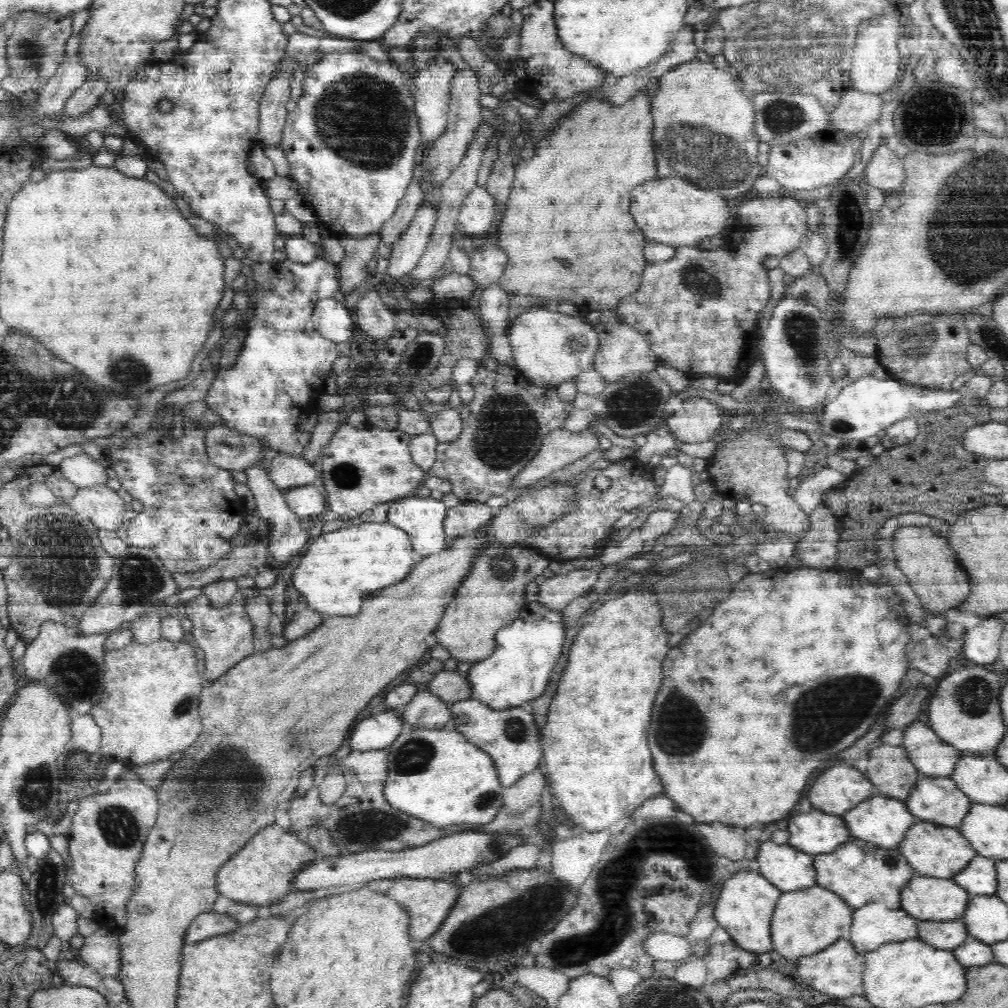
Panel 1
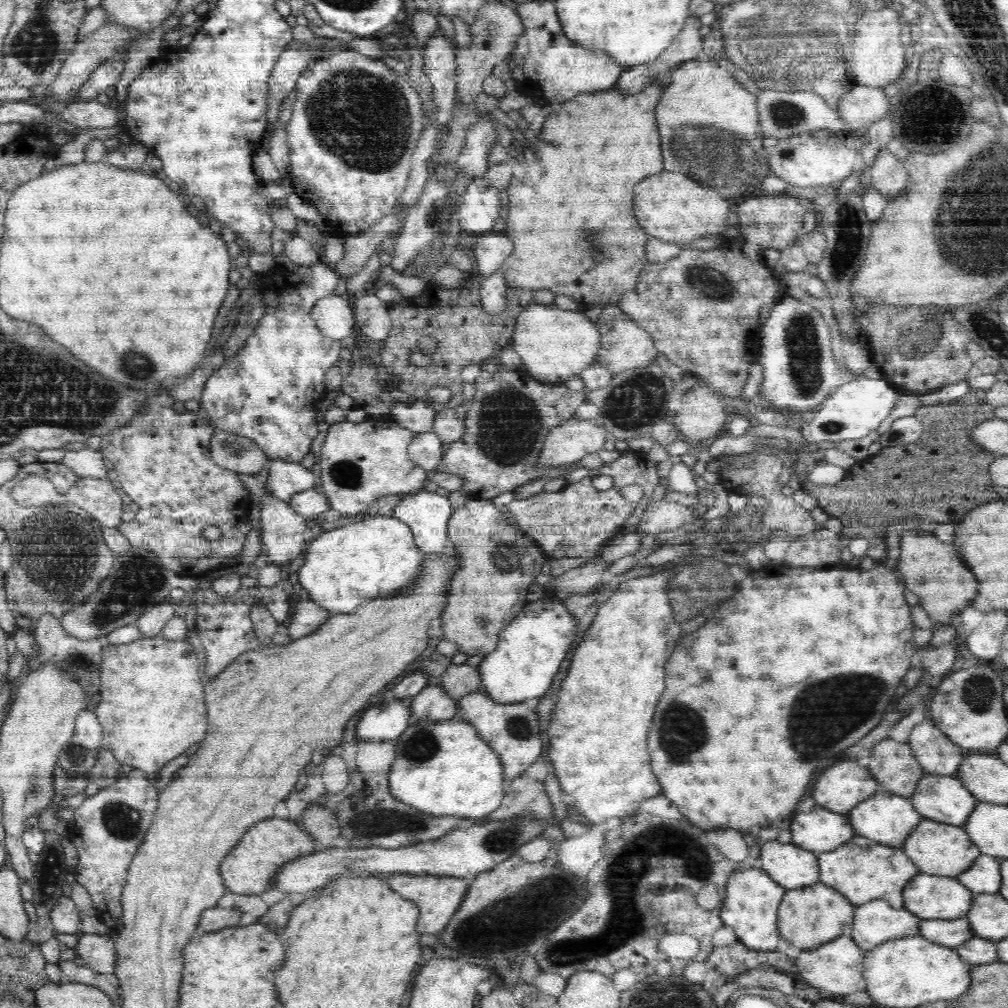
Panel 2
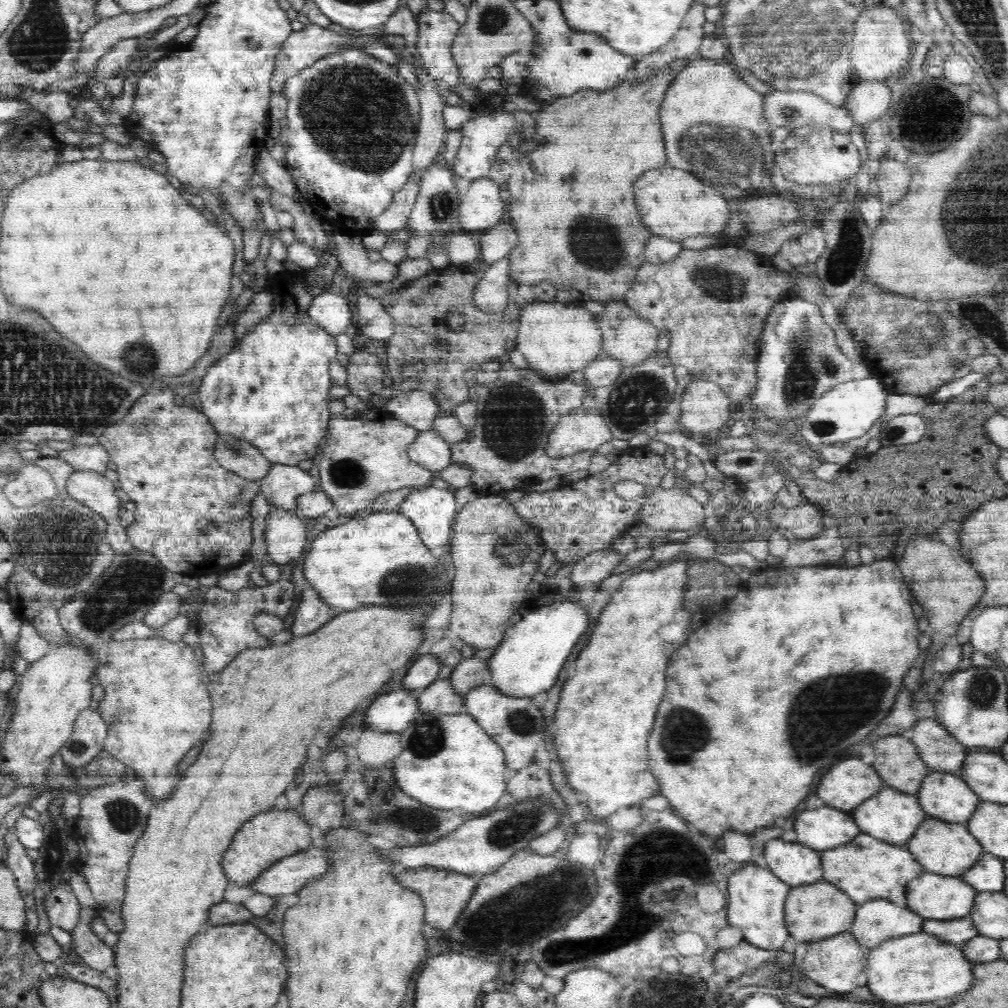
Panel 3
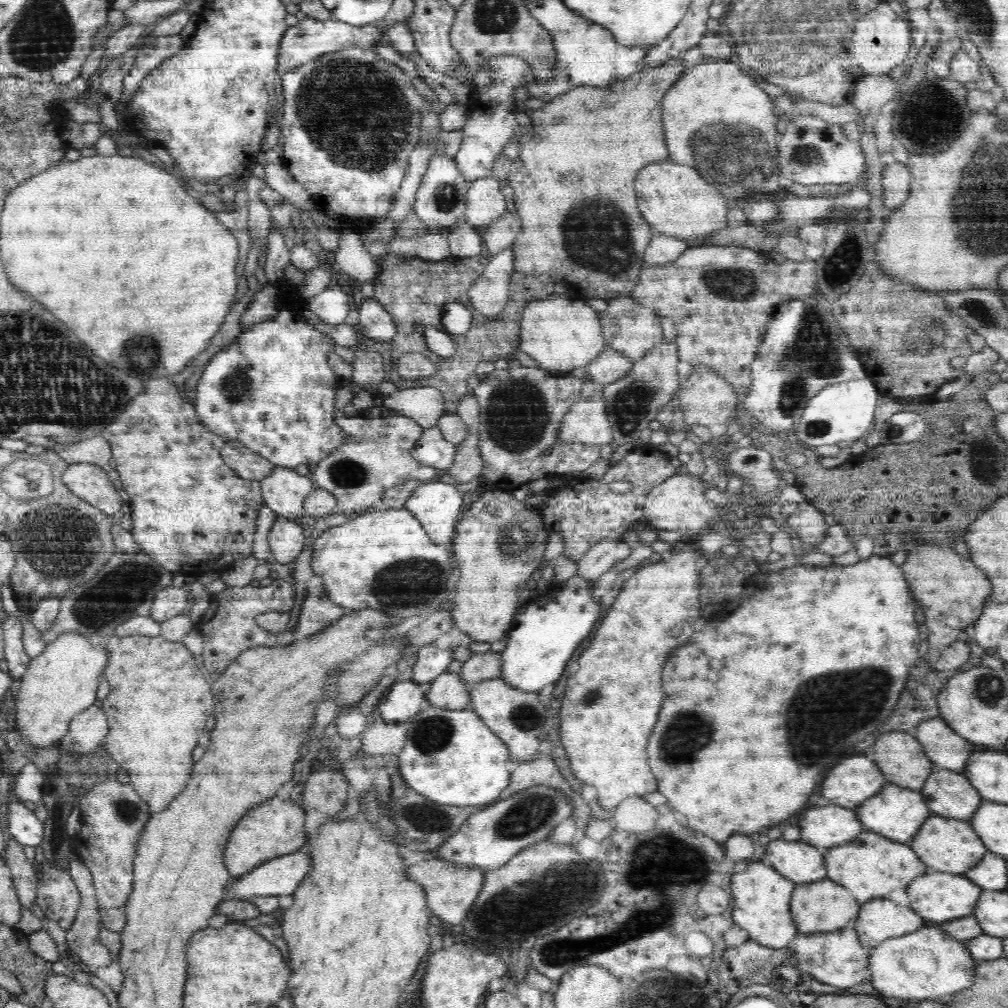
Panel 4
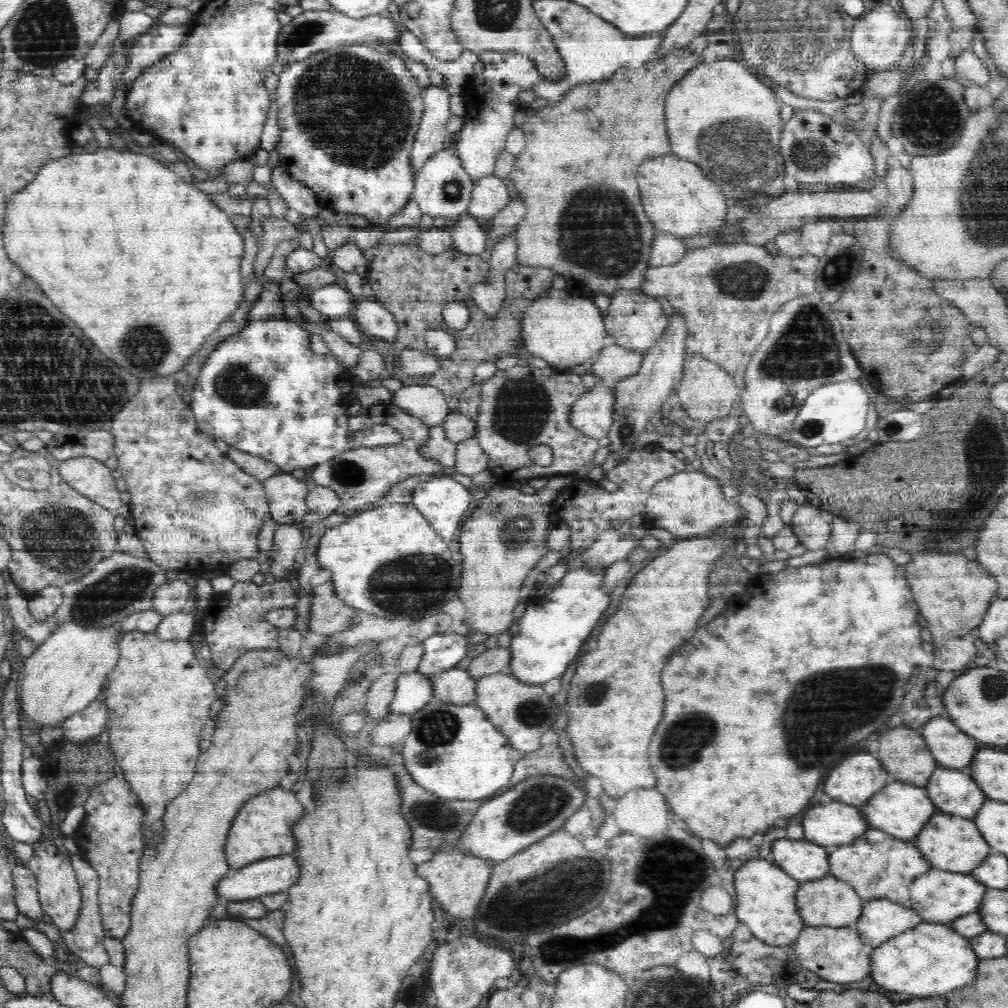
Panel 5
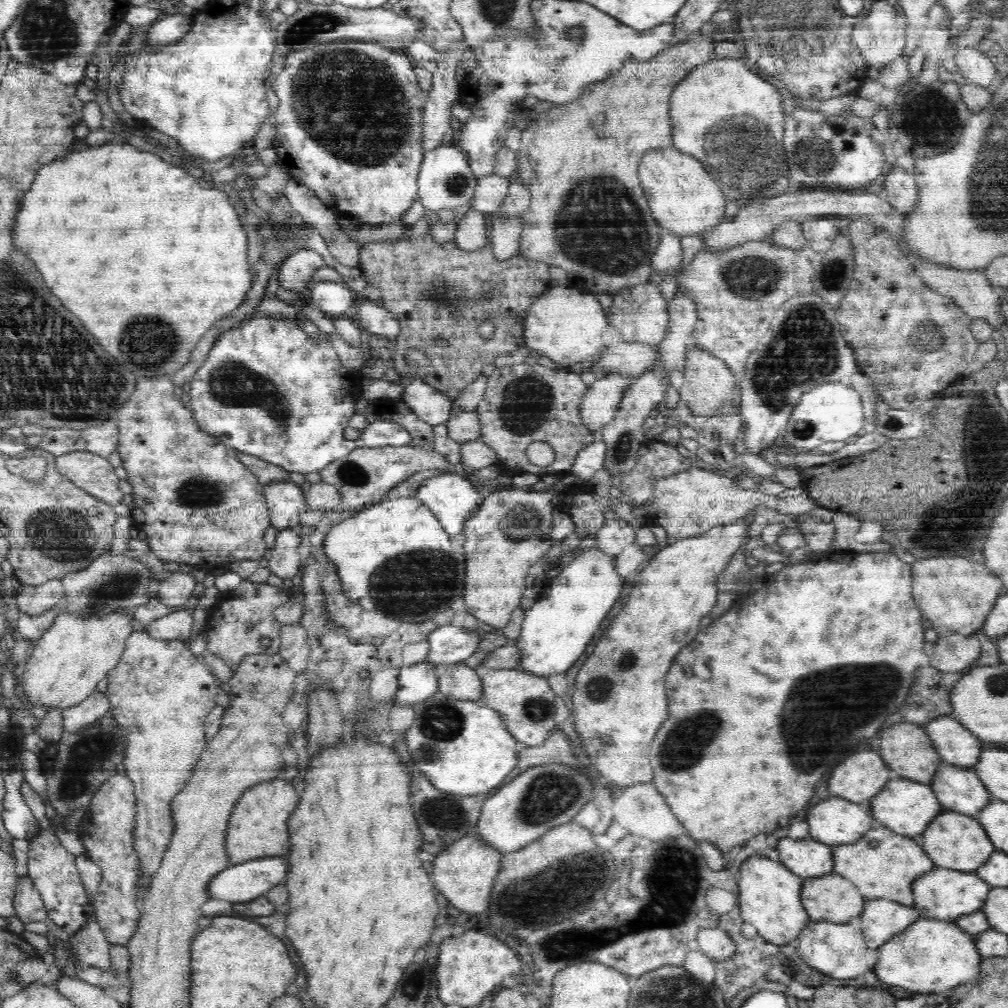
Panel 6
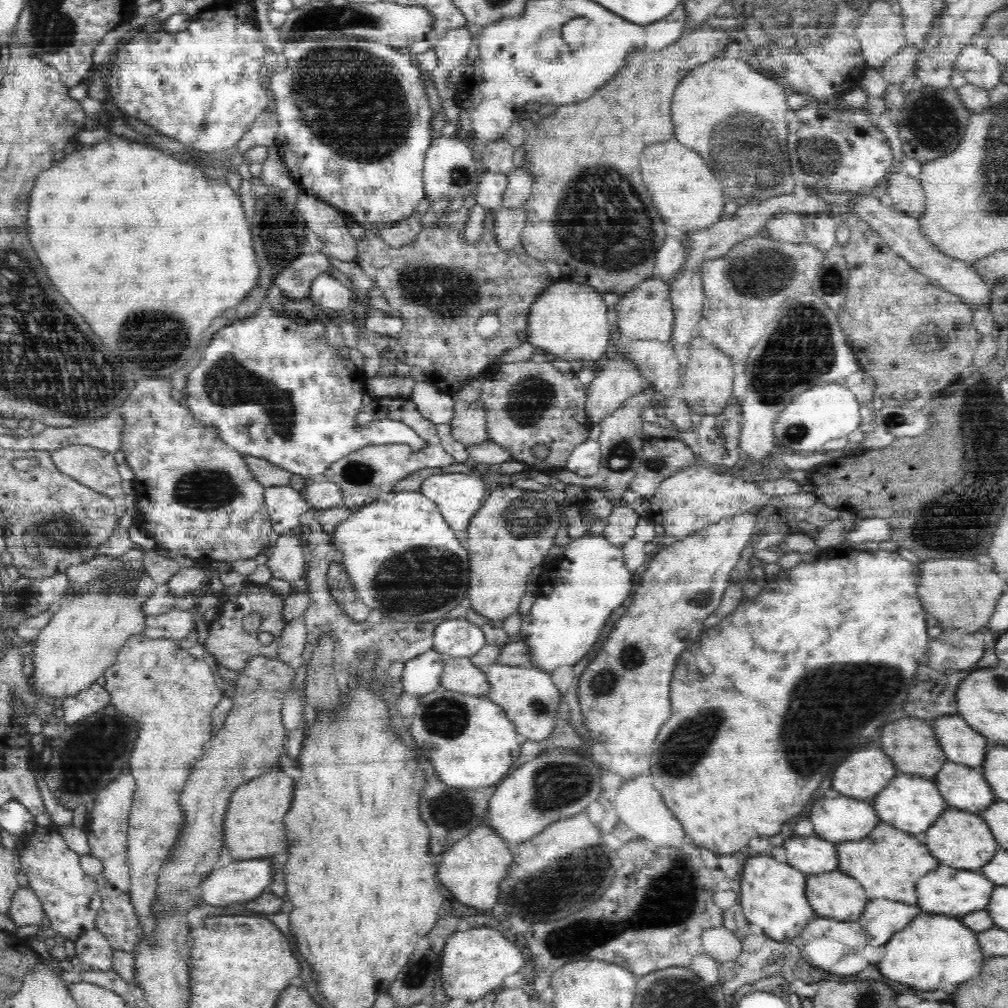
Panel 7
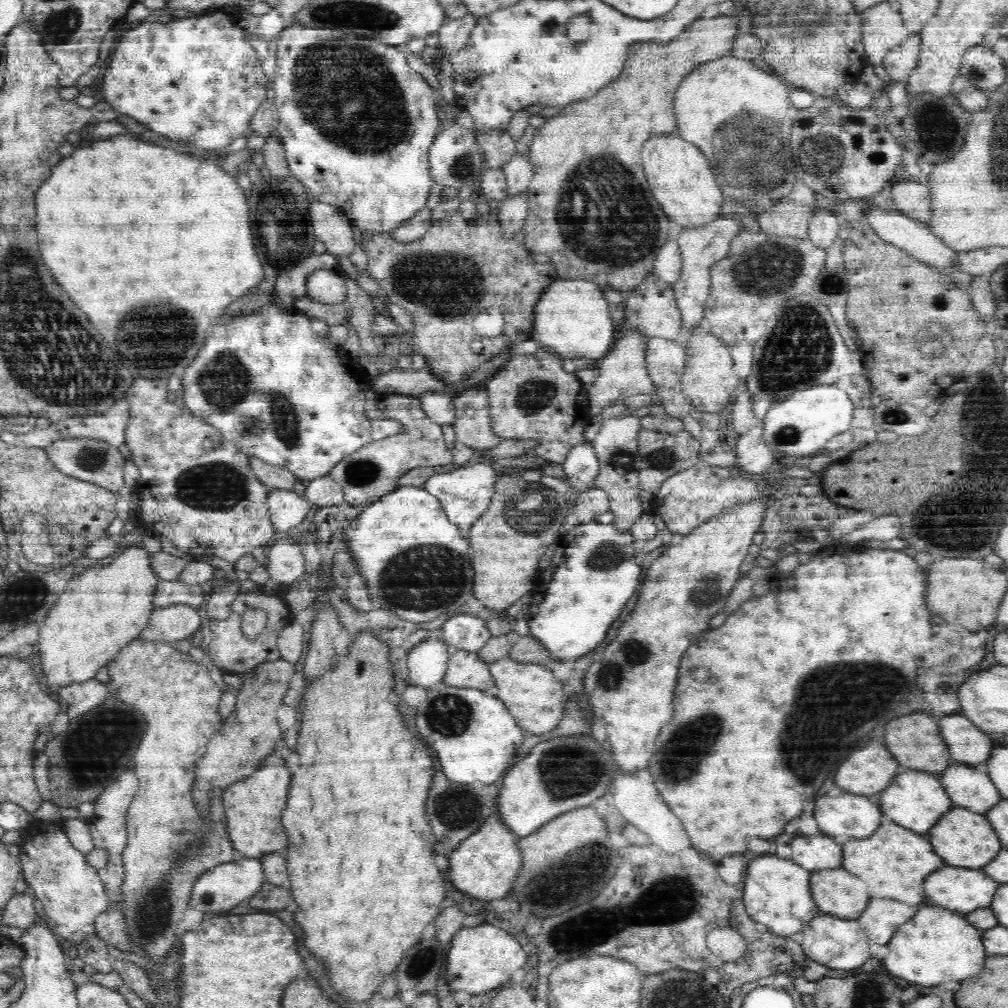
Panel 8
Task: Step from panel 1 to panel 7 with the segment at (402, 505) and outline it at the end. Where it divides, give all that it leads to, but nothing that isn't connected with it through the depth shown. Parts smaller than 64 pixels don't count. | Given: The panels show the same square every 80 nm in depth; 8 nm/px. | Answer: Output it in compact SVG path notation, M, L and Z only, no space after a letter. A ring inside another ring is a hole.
M443 473L423 480L420 492L436 503L452 530L462 532L484 502L480 474Z

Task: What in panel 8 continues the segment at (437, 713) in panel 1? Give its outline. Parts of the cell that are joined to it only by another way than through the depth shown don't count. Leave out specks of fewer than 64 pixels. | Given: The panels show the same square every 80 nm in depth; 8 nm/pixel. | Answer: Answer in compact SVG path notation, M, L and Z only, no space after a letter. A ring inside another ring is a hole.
M453 651L442 682L452 687L474 687L490 692L495 687L489 664L474 651Z

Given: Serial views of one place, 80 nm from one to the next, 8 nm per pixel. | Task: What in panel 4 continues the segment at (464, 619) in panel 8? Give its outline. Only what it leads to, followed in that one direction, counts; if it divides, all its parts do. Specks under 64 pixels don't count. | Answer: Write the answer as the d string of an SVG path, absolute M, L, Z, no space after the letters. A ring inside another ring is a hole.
M434 644L424 646L412 669L414 683L432 683L440 674L446 673L447 666L454 661L455 648L438 650Z

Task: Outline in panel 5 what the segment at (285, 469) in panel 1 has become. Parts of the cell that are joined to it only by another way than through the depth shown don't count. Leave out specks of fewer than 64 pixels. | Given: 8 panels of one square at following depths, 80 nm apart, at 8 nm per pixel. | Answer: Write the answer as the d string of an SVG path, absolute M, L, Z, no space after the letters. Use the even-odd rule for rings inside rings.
M276 473L263 482L269 506L269 514L278 525L297 525L309 508L306 504L311 482L298 479L291 473Z

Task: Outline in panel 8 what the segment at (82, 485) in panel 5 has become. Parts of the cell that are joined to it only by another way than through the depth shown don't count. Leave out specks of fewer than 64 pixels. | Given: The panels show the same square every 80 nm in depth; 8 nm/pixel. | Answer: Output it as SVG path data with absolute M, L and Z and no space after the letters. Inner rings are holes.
M79 436L54 439L45 446L49 459L61 473L84 482L98 483L118 493L124 486L123 468L126 459L118 448L106 439L80 438Z

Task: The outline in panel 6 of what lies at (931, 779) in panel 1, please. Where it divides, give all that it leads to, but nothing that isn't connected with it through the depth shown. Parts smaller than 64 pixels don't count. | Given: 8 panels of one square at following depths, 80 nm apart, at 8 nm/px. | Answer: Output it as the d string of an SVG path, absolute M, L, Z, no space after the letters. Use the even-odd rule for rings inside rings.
M942 764L930 785L943 810L978 816L979 812L993 800L976 773L954 764Z

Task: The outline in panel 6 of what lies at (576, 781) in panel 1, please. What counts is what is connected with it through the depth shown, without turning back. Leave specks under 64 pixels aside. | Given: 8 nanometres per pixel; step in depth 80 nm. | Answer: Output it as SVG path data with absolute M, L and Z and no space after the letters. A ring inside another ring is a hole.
M734 520L734 524L726 523L720 526L714 526L710 530L704 531L702 534L696 535L695 537L688 537L683 539L678 539L674 542L668 542L668 546L660 551L658 551L650 560L648 565L640 572L638 576L638 582L634 584L630 594L628 594L628 600L622 608L622 612L618 614L612 620L612 624L606 628L600 638L600 642L596 644L596 648L592 654L590 654L584 664L578 670L578 676L576 676L576 683L574 684L573 691L571 692L571 699L573 702L572 713L574 715L574 730L577 732L577 737L580 738L580 742L584 747L584 752L588 755L590 759L590 767L599 772L604 778L607 778L611 784L610 786L620 786L620 788L628 788L633 784L638 784L638 782L650 782L652 780L652 768L648 764L648 748L650 748L650 742L654 738L654 734L658 732L660 724L666 720L668 716L668 698L666 698L666 692L664 692L664 678L666 678L666 672L668 668L672 666L672 660L676 658L676 654L688 646L696 632L698 632L698 626L700 626L700 618L706 616L714 604L716 604L716 576L726 568L728 560L732 558L734 550L738 546L742 546L742 540L746 538L746 530L748 530L748 524L742 522L742 520Z

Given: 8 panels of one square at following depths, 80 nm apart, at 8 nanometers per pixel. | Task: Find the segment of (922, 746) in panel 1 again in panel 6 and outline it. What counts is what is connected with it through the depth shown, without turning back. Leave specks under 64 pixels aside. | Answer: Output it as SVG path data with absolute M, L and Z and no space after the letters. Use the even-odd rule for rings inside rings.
M944 715L928 721L924 727L944 763L960 767L979 764L984 741L958 719Z

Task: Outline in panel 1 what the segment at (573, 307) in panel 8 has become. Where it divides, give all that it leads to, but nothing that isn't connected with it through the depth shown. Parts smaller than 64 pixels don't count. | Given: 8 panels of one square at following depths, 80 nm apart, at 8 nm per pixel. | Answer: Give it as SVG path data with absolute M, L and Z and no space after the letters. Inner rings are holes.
M546 308L526 309L508 328L507 337L513 350L514 368L536 386L555 388L574 380L581 372L593 368L599 335L587 320L550 312Z

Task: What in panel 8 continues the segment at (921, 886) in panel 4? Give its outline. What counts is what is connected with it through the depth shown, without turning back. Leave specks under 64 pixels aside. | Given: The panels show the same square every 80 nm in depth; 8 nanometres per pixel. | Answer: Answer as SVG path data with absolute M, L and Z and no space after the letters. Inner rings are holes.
M946 865L935 872L936 874L928 876L928 882L924 882L924 886L928 886L928 898L932 898L930 902L926 902L926 906L944 906L948 910L958 911L962 914L989 907L1000 885L982 868Z

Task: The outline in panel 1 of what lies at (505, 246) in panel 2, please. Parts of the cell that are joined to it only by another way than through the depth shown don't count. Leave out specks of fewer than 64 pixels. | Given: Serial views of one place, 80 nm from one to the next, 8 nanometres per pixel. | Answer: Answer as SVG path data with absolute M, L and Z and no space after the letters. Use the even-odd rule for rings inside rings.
M484 241L471 255L468 277L477 284L479 291L499 283L503 276L508 257L497 247L497 243Z

